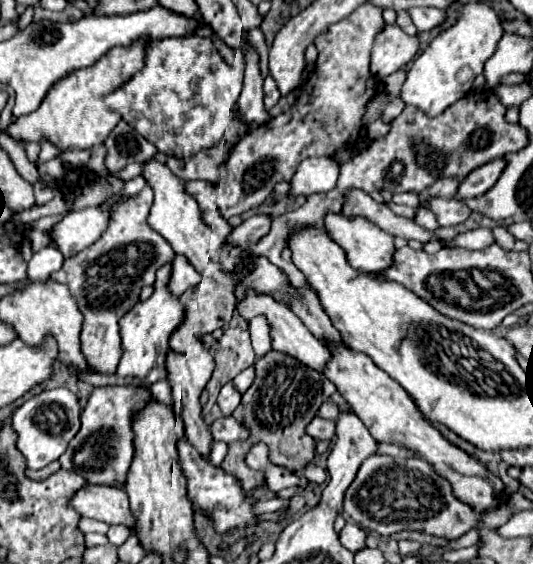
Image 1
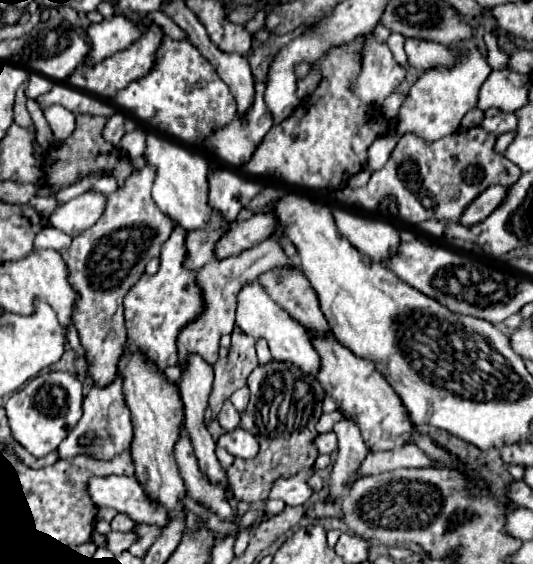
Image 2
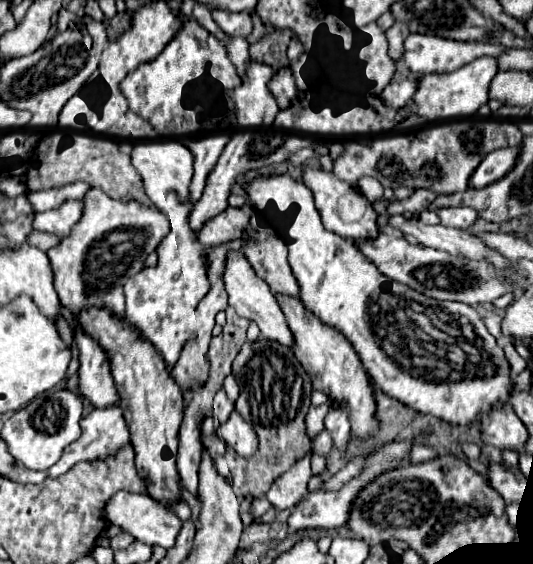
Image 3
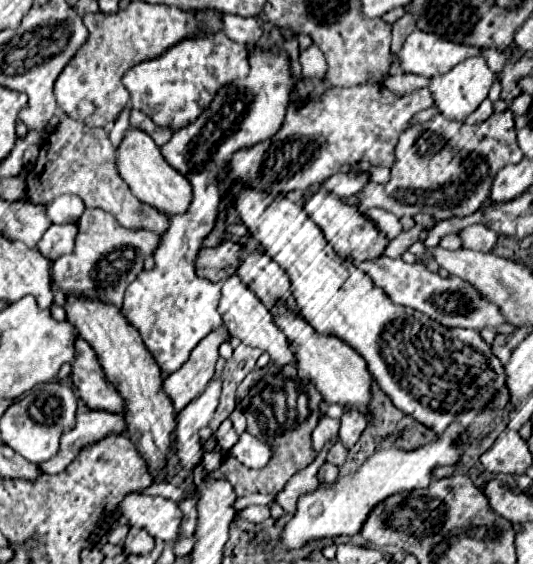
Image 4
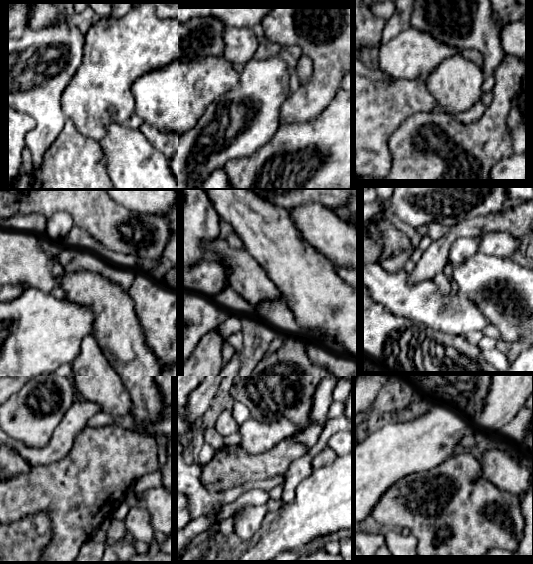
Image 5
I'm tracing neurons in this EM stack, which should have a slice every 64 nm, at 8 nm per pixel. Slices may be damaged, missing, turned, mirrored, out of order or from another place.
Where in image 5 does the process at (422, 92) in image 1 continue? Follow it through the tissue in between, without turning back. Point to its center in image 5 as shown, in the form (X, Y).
(457, 85)

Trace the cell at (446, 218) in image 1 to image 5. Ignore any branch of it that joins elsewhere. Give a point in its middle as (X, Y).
(503, 244)

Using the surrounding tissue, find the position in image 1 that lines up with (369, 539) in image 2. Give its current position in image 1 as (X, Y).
(376, 530)

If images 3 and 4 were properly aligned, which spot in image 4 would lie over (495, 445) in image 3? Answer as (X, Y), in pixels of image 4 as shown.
(504, 472)

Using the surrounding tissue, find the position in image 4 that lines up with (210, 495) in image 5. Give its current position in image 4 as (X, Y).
(212, 506)

